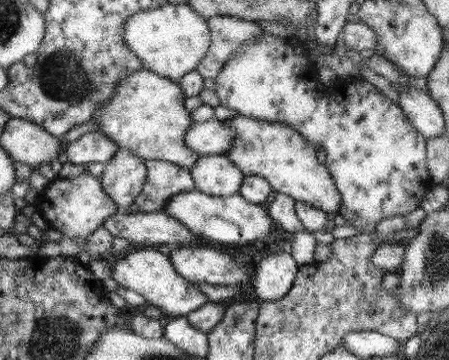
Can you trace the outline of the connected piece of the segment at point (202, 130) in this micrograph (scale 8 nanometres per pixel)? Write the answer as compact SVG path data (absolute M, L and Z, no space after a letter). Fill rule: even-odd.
M210 118L204 122L194 122L186 131L186 144L201 156L224 154L233 147L234 130L226 126L224 120Z

